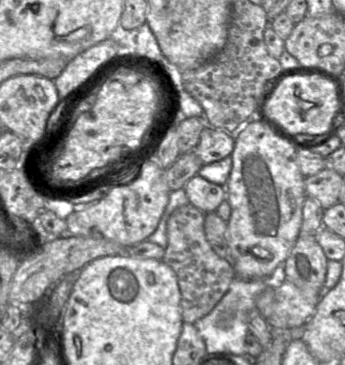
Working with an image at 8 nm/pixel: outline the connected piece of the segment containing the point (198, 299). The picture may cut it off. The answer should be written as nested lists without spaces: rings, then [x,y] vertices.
[[[189,203],[174,210],[167,221],[168,243],[162,261],[176,273],[181,293],[182,319],[190,324],[214,309],[236,277],[231,261],[219,257],[208,242],[204,232],[205,215]]]

